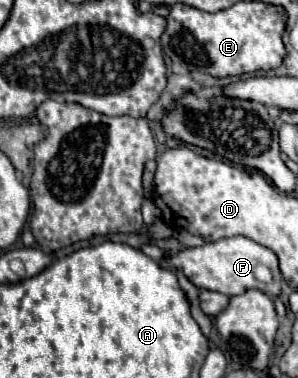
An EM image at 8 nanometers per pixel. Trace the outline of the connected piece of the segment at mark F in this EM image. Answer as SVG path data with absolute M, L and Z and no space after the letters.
M229 237L229 239L221 239L221 241L205 243L201 247L173 253L163 263L163 267L177 267L199 289L219 291L229 297L241 295L249 289L259 289L259 291L267 293L269 297L281 295L281 271L279 271L277 255L263 245L249 241L247 237Z

